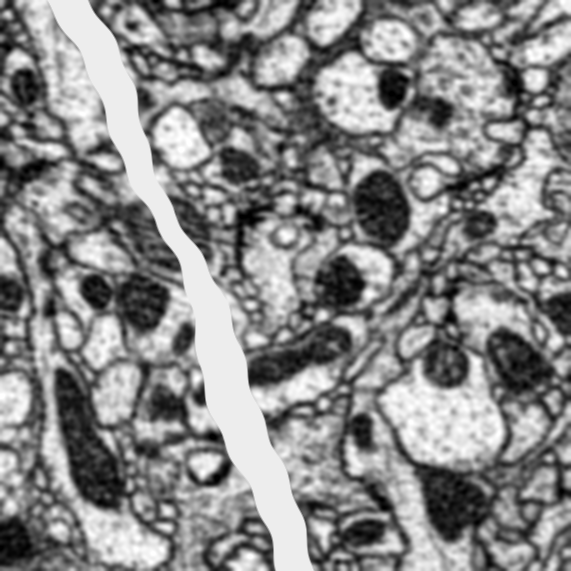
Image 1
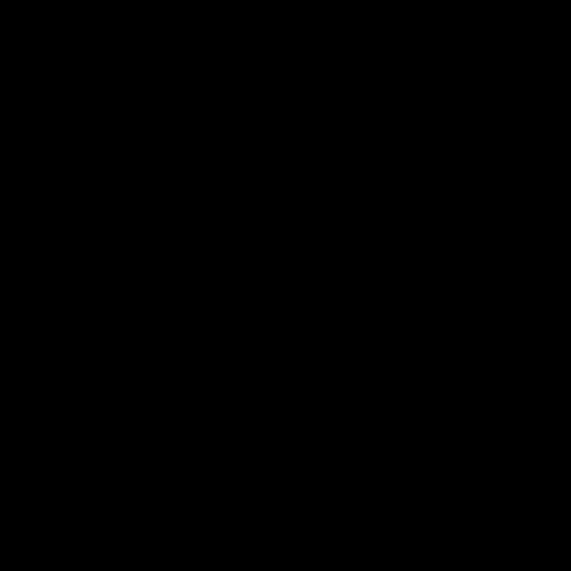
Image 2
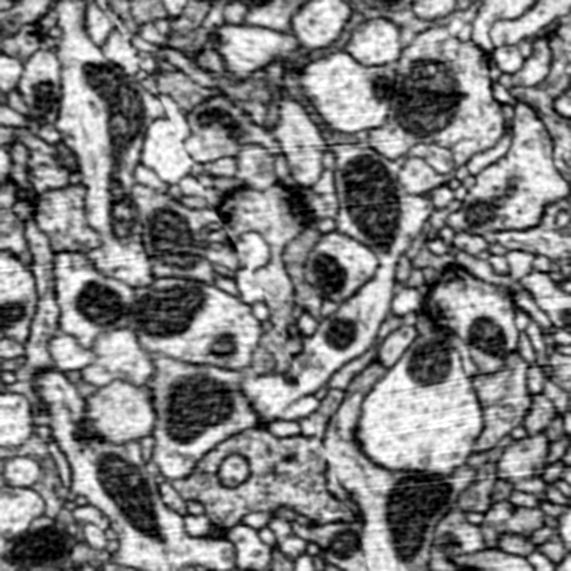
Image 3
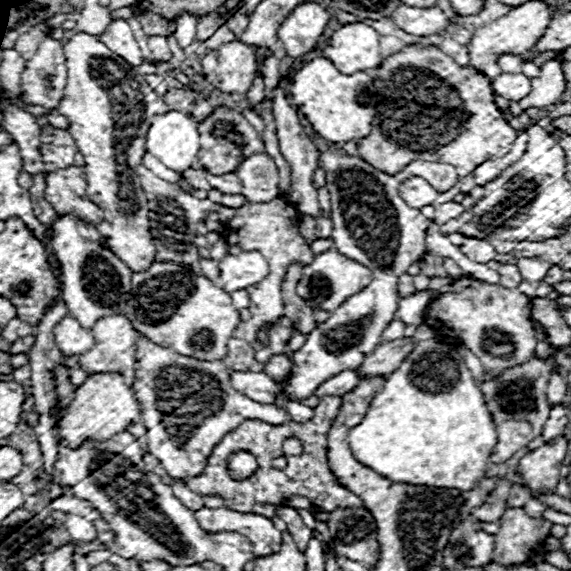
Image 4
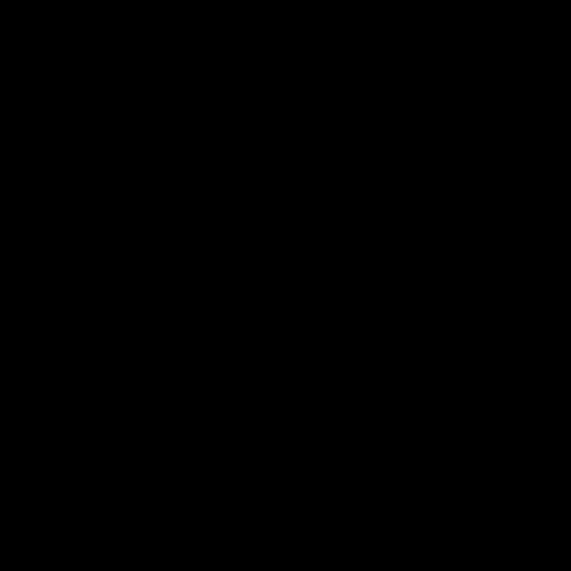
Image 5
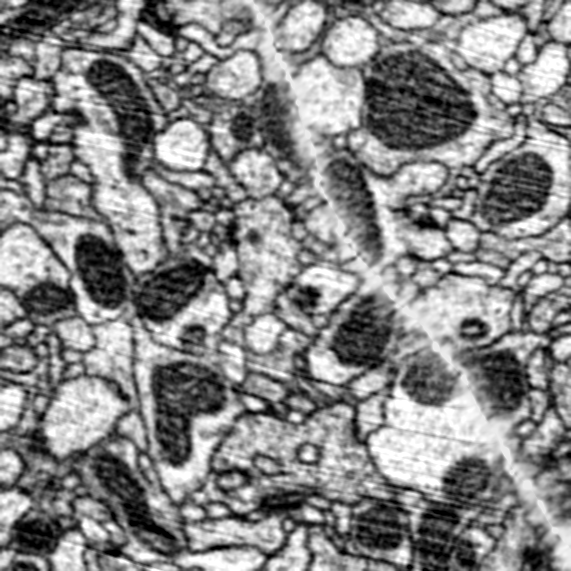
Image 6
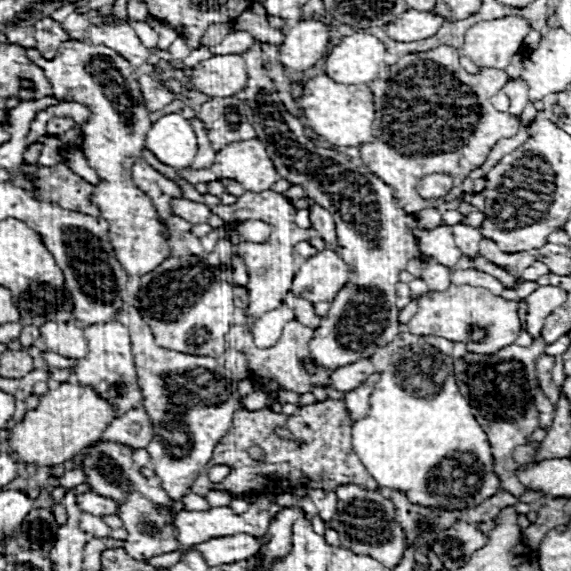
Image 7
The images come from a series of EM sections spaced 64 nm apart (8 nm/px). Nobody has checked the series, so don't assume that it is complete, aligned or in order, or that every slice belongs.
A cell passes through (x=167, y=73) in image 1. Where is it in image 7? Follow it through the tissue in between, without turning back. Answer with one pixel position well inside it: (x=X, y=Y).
(x=157, y=97)

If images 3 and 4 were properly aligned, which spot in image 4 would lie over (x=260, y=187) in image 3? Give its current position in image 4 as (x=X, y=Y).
(x=265, y=204)

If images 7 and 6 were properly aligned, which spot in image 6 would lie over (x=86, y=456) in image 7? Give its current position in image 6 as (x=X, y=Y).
(x=89, y=456)

